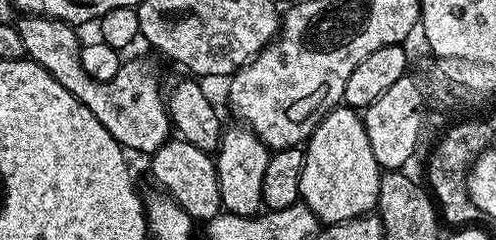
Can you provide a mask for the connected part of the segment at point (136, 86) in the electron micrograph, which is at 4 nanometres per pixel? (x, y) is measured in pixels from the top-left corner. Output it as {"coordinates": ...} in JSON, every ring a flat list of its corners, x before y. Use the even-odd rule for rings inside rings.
{"coordinates":[[30,17,25,22,20,30,27,56,40,64,53,79,60,81,68,93,78,98,92,113,92,117,96,117,96,121,100,121,100,125,112,133,117,143,131,152,153,153,168,142,172,126,167,100,158,84,158,71,148,60,127,58,112,81,101,83,84,73,84,65,80,61,83,44,78,43,78,35,74,32,77,30,71,24,45,17]]}

